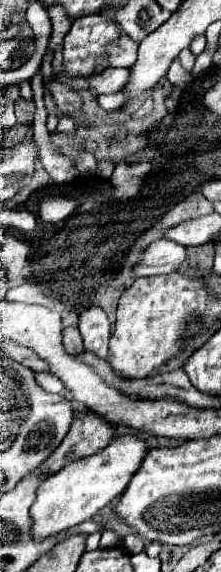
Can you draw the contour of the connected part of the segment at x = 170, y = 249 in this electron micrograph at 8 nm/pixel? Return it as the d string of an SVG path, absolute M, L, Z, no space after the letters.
M155 240L151 242L139 262L133 266L133 272L137 278L141 276L157 276L157 274L169 274L177 270L185 260L185 246L171 240Z

